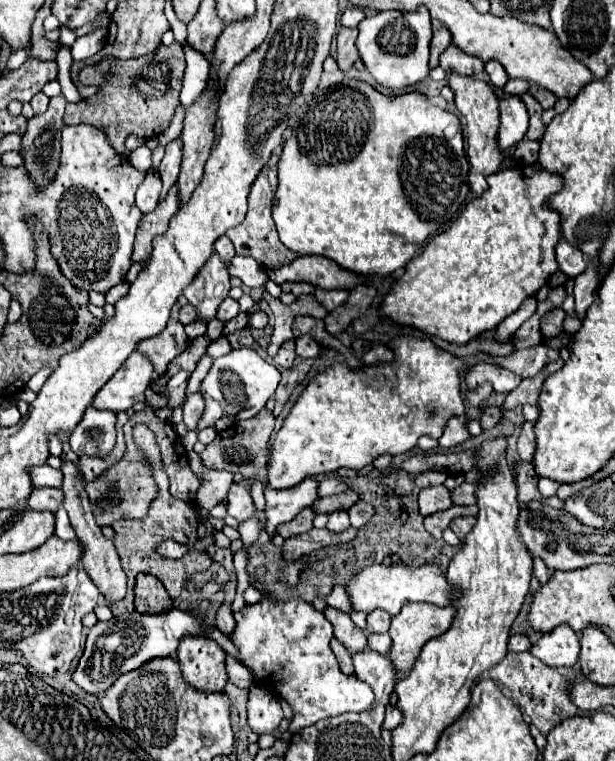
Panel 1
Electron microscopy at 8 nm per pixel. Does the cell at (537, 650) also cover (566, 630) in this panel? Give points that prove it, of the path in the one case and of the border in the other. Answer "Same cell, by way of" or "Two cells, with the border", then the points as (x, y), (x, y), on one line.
Same cell, by way of (538, 651)

